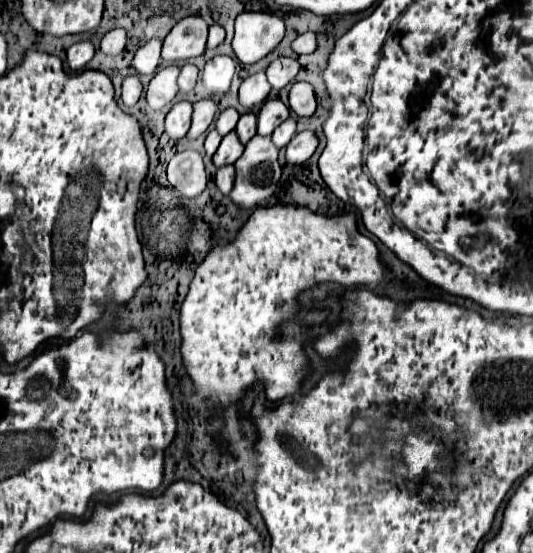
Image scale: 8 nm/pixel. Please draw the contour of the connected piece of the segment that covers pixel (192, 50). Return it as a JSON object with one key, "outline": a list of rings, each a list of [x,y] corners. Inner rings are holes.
{"outline":[[[198,16],[180,20],[164,40],[162,60],[168,64],[182,64],[200,56],[206,48],[208,24]]]}

